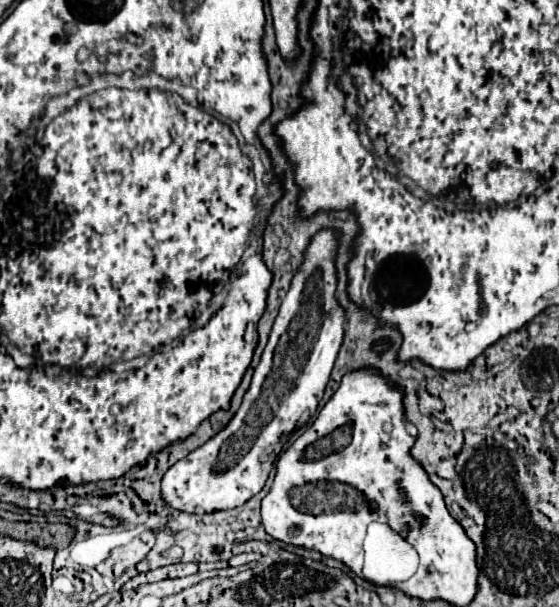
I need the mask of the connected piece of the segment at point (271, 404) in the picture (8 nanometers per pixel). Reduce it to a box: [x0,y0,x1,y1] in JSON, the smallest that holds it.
[161,229,347,513]

